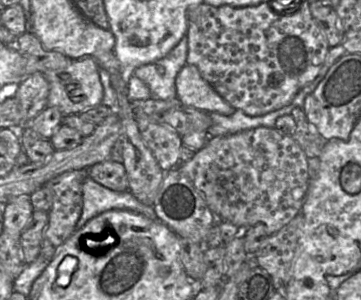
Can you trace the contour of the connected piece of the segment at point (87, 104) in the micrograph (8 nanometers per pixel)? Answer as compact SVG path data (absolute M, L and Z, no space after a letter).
M93 57L71 59L65 67L43 74L49 84L47 107L71 115L102 104L103 86Z

